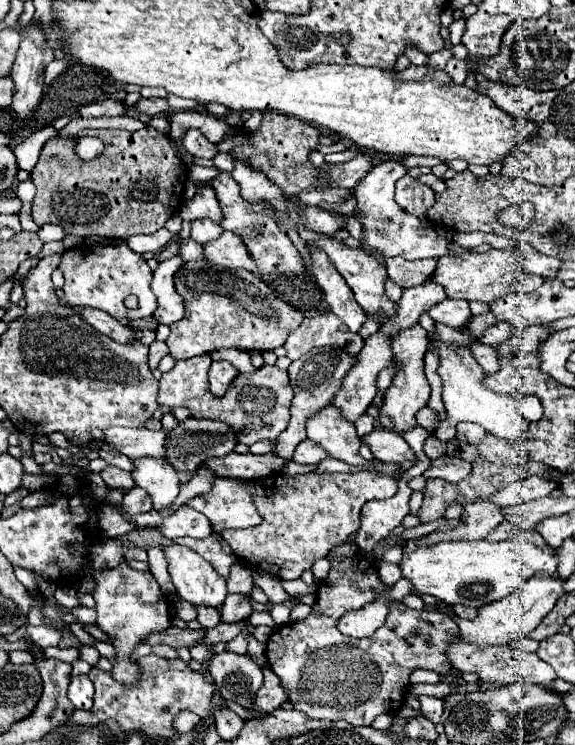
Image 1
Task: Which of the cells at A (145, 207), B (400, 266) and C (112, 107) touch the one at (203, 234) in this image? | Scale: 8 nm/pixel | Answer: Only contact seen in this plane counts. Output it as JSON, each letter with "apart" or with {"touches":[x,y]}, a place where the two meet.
{"A":"apart","B":"apart","C":"apart"}

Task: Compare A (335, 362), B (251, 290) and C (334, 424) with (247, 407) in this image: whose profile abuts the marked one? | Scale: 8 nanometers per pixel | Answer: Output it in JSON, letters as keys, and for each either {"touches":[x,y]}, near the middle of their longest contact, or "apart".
{"A":{"touches":[290,403]},"B":{"touches":[193,356]},"C":"apart"}

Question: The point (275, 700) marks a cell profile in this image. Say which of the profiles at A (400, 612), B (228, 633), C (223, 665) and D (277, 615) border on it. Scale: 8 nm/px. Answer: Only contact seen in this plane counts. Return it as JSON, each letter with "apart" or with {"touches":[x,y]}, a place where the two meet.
{"A":{"touches":[279,681]},"B":"apart","C":{"touches":[258,691]},"D":"apart"}

